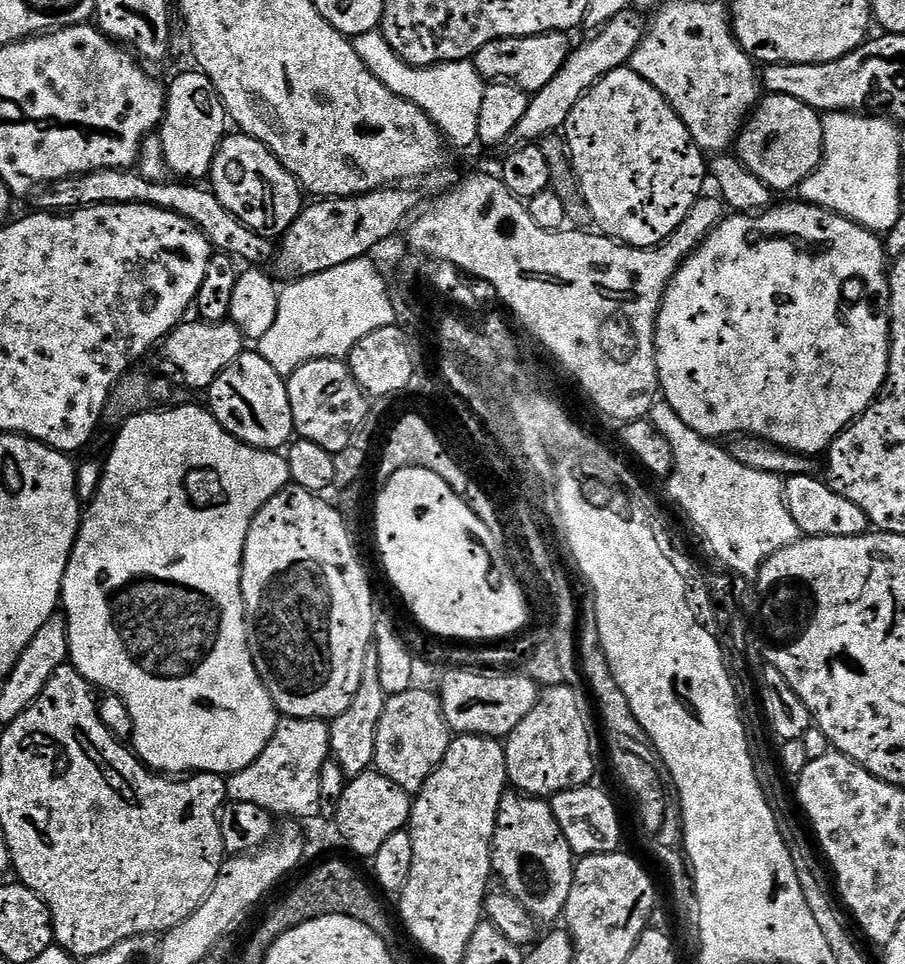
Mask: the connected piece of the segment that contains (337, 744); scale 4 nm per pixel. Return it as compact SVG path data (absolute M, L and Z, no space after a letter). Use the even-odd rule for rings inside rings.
M373 644L366 650L362 682L359 683L354 702L342 715L336 716L336 719L329 723L331 734L329 753L336 764L342 766L347 777L360 776L362 773L369 771L375 763L378 722L381 721L386 700L387 696L378 679L378 652Z

